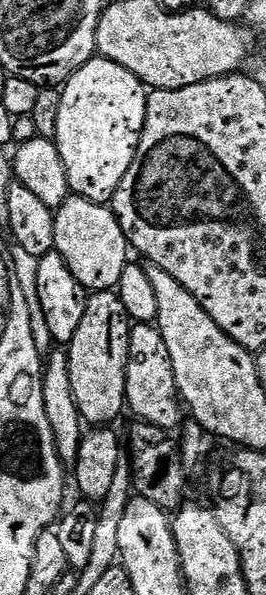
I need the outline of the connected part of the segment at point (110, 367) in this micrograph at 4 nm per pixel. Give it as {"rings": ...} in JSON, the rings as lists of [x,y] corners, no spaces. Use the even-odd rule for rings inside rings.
{"rings":[[[94,291],[86,298],[84,319],[76,327],[70,344],[65,350],[68,359],[68,379],[72,379],[72,395],[80,411],[83,422],[90,427],[106,427],[121,415],[126,404],[126,372],[128,371],[128,343],[130,342],[131,319],[124,303],[114,291]]]}

